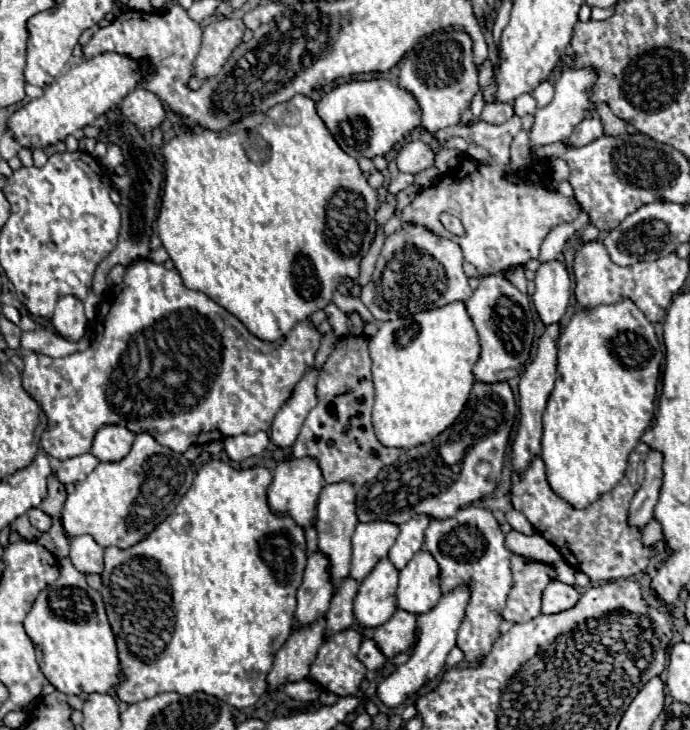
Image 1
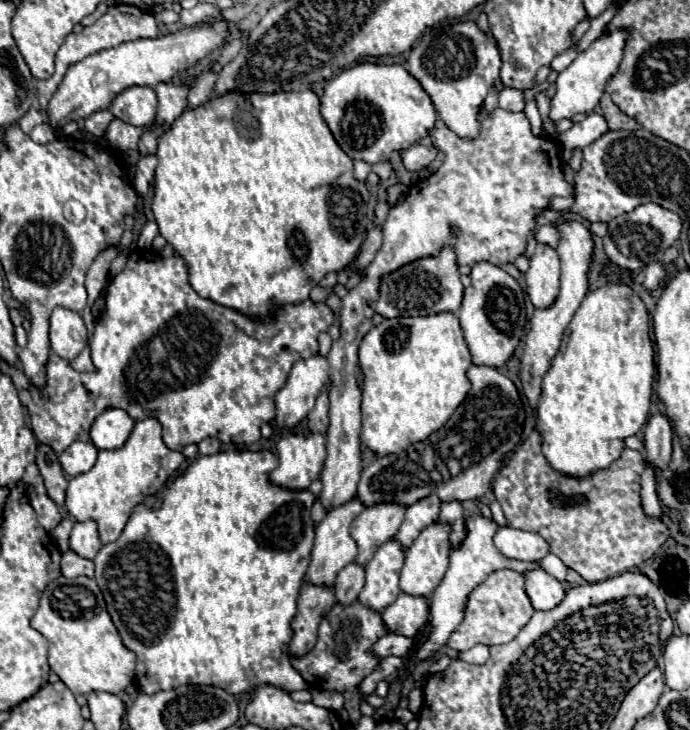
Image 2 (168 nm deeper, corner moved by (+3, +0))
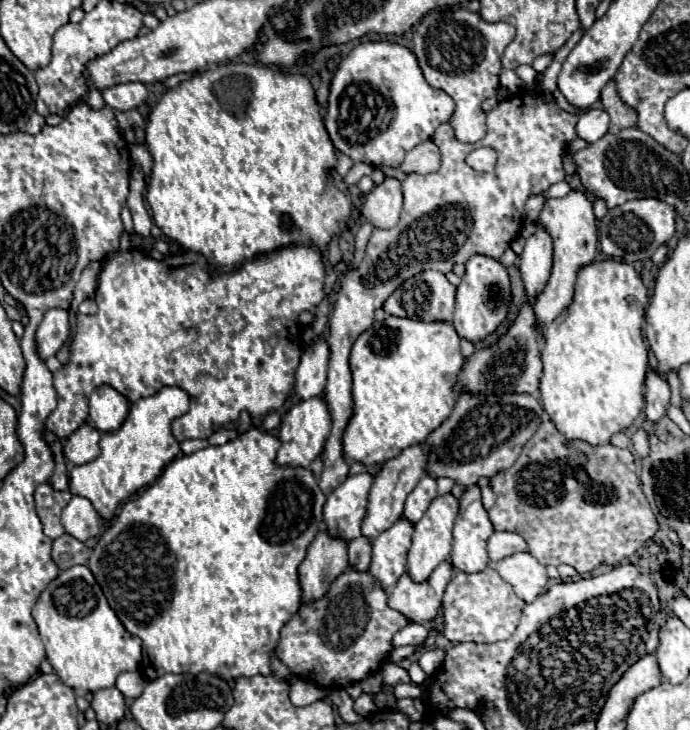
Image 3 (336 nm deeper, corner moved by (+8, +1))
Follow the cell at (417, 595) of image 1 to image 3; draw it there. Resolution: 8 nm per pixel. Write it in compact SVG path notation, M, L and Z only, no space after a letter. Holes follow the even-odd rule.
M452 493L438 495L426 509L424 517L414 525L412 547L408 551L408 575L416 583L426 581L428 575L434 571L434 567L440 565L444 559L448 559L452 551L452 527L454 527L456 515L458 515L458 499Z

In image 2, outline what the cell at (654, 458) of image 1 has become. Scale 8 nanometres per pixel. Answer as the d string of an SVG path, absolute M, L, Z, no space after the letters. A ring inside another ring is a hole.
M663 414L651 416L645 426L645 452L647 464L653 470L667 468L671 460L671 440L673 440L671 422Z

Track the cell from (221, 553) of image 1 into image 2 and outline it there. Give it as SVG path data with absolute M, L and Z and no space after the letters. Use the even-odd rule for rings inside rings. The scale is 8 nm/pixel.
M223 450L213 456L199 456L183 476L179 476L171 486L163 492L163 506L159 510L147 508L145 502L139 504L119 540L105 544L99 554L95 556L95 580L105 596L107 612L117 626L125 648L135 652L137 666L135 666L135 682L139 692L153 694L169 688L179 688L185 684L213 684L225 688L225 692L237 696L253 692L261 684L273 684L283 690L301 690L307 688L307 682L299 676L299 672L291 666L287 654L287 642L291 640L291 620L297 612L297 598L303 586L303 578L309 566L309 552L313 546L315 526L309 518L309 510L313 504L313 494L309 490L293 492L283 490L269 482L269 472L277 466L277 456L271 452L249 452L249 450Z

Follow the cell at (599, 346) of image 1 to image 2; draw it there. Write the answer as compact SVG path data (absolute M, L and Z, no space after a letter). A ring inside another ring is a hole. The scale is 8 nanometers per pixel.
M605 284L595 292L589 292L585 296L585 300L581 302L579 310L575 312L573 320L567 326L567 336L563 338L563 344L557 352L557 356L551 362L549 372L543 378L543 394L537 406L539 418L537 418L537 430L543 438L543 454L549 462L549 466L555 472L561 472L563 476L577 476L577 478L585 478L591 476L593 472L601 470L601 468L609 468L609 464L613 464L613 460L617 460L617 456L621 456L623 448L625 448L625 438L633 436L639 432L639 428L647 422L649 416L649 404L651 404L651 392L653 392L653 374L655 374L655 362L653 362L653 344L649 338L649 316L647 316L647 308L641 302L641 298L633 292L633 288L625 286L625 284Z

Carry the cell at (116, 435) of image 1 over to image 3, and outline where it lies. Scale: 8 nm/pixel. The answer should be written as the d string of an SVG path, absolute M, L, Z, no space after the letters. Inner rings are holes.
M100 385L90 395L90 421L100 431L116 431L130 411L130 401L110 385Z

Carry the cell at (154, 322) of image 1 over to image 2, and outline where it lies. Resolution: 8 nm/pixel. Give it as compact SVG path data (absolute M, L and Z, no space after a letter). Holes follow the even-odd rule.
M133 250L125 270L109 282L105 292L105 314L97 320L91 342L95 370L77 372L69 360L49 354L45 384L29 384L31 402L27 404L27 412L37 440L61 454L73 442L89 442L89 428L101 412L121 408L135 422L147 416L159 420L163 426L163 442L175 452L181 452L187 444L199 444L205 438L219 438L223 444L251 446L261 438L261 424L275 418L273 396L285 384L293 362L317 354L317 336L327 330L335 318L325 304L313 304L311 300L289 304L271 320L265 338L259 336L259 330L257 338L247 336L233 320L247 318L213 300L201 298L187 282L187 266L181 256L163 258L147 250ZM269 330L277 330L277 334L269 336Z

